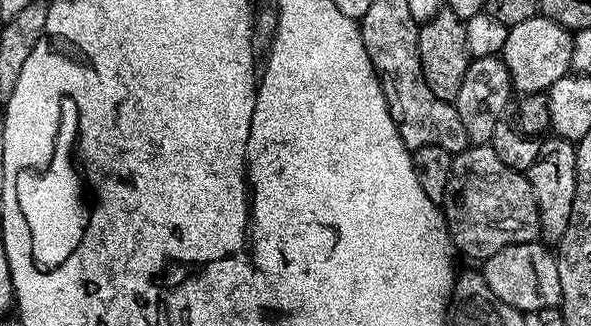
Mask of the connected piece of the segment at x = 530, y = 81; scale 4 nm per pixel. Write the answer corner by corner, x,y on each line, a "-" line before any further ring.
536,16
521,20
521,24
510,27
507,34
501,57
509,68
512,87
520,95
544,93
557,84
557,80
567,77
571,70
572,31
551,18

